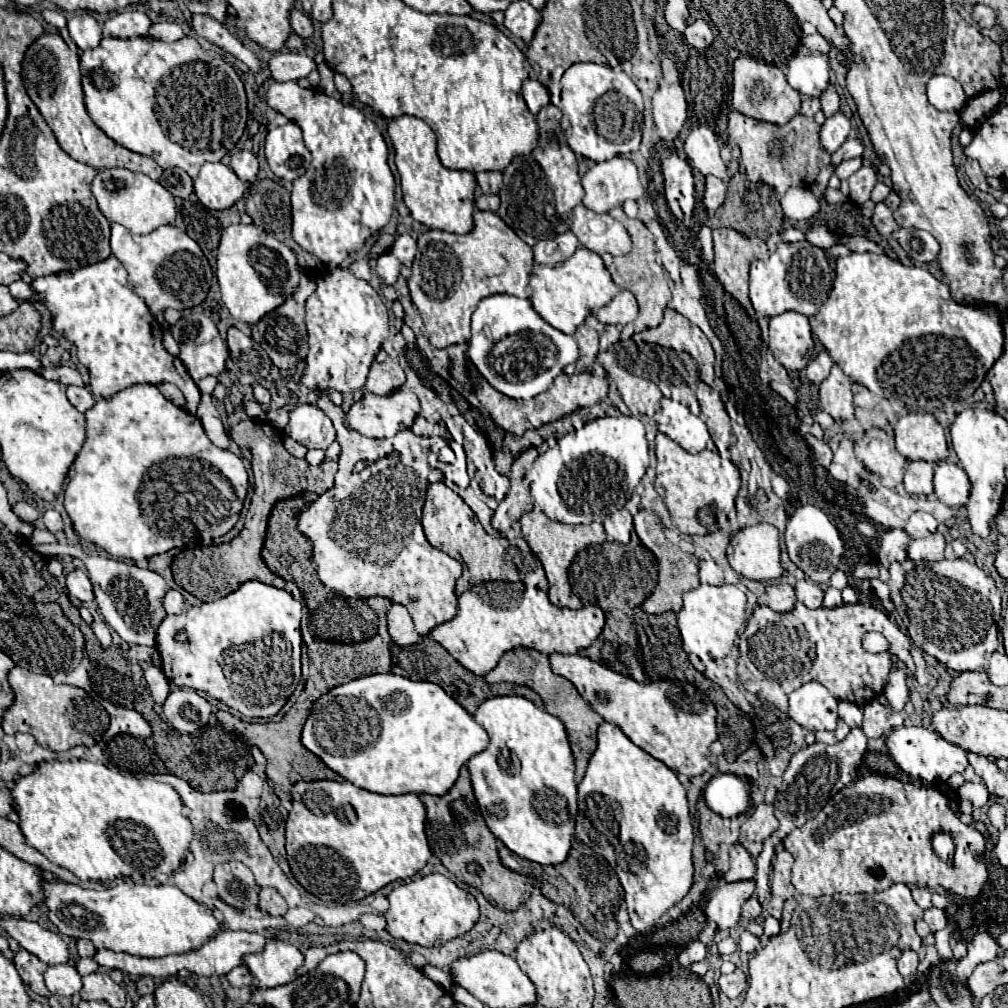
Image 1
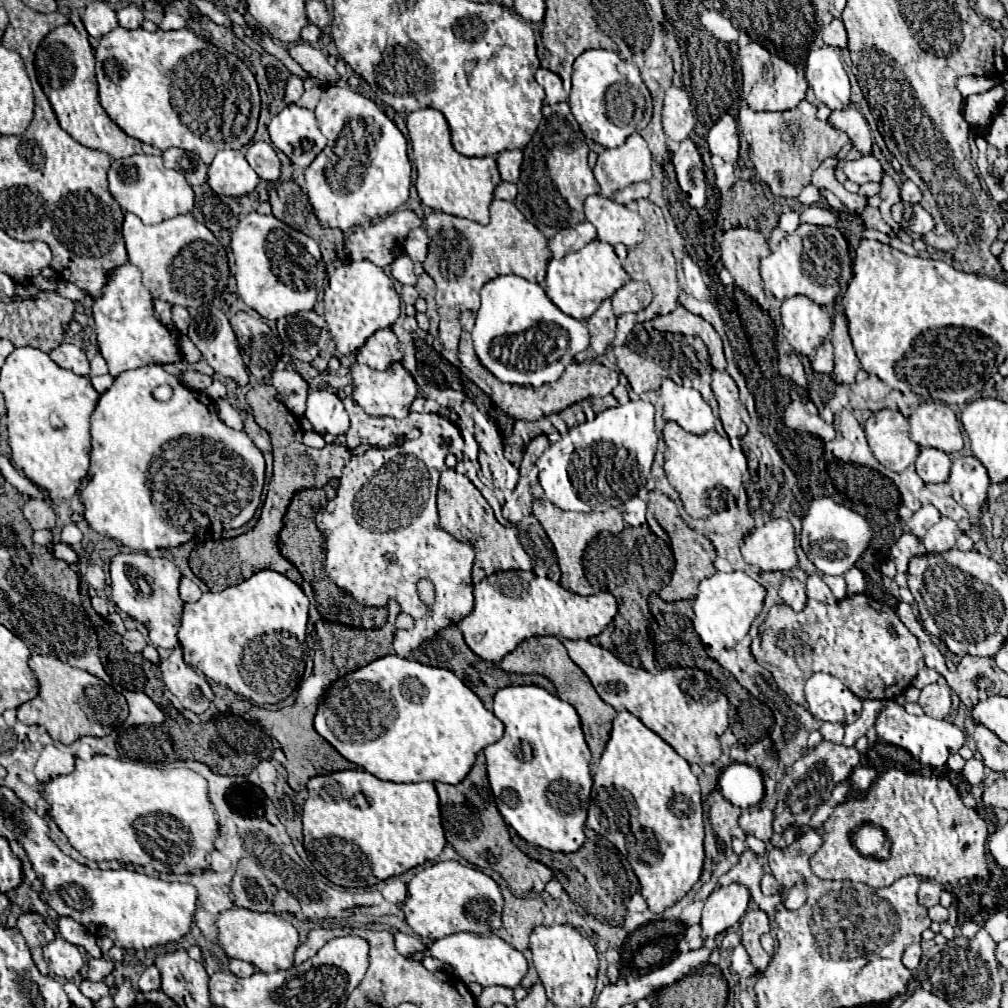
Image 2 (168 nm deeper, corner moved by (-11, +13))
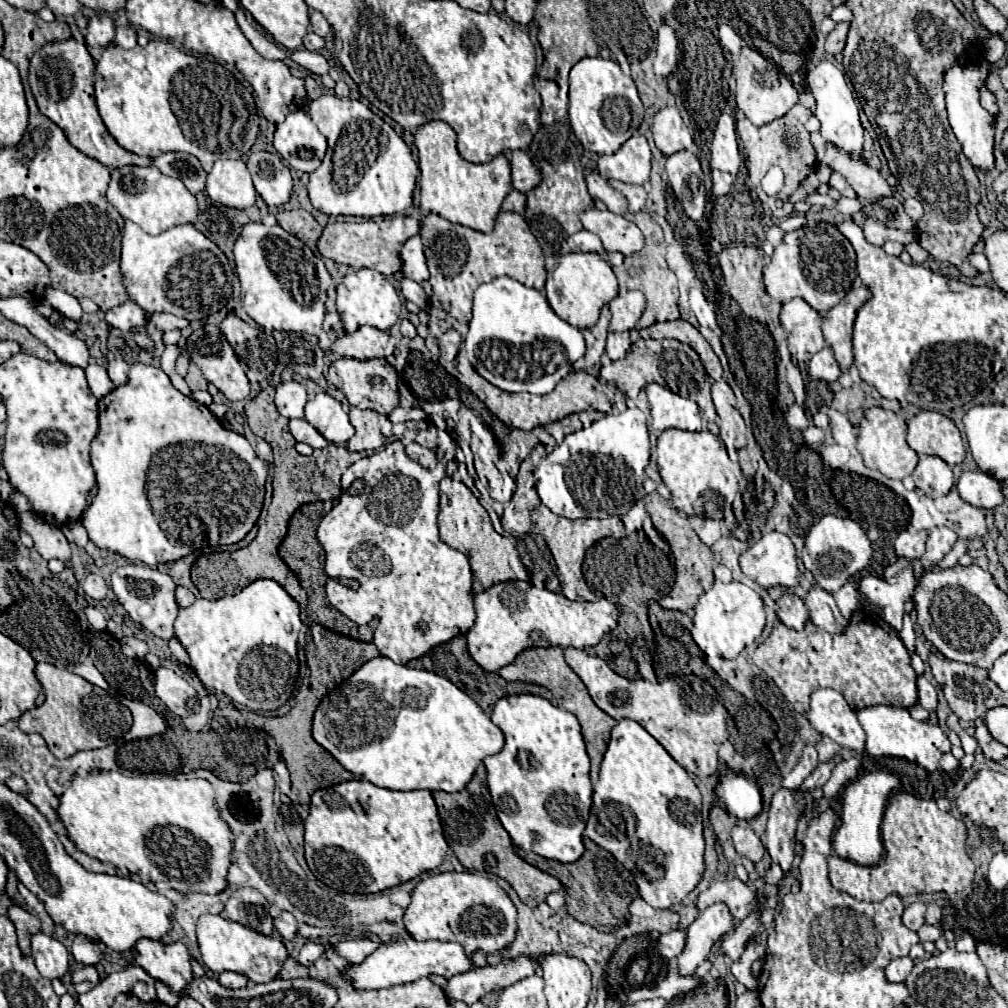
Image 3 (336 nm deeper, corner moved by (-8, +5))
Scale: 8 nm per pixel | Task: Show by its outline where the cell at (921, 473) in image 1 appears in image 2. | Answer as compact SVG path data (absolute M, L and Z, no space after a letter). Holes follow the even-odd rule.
M922 448L916 460L916 472L926 484L946 482L950 476L950 456L936 448Z

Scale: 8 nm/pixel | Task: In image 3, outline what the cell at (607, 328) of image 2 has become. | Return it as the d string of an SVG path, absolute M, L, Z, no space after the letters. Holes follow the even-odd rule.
M605 306L601 310L601 318L595 326L585 328L583 336L587 342L587 352L585 352L585 366L593 366L601 360L601 356L605 354L605 344L607 344L607 334L609 334L609 320L611 320L611 312L609 306Z

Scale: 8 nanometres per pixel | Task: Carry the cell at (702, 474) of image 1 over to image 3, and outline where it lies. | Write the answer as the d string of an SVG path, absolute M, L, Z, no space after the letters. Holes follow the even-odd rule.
M669 428L659 434L657 442L657 464L665 486L671 490L673 504L687 516L715 518L733 522L735 516L729 512L729 504L738 492L741 474L731 462L725 444L711 432L687 432Z

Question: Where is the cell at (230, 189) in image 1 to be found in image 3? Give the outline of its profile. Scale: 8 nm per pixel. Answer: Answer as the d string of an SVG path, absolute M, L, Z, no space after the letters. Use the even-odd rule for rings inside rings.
M241 158L217 160L213 170L207 174L205 190L215 204L229 208L249 208L257 198L255 186L251 184L251 174Z

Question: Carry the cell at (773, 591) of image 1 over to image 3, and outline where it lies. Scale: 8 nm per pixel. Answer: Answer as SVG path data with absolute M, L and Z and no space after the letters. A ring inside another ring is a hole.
M785 592L777 602L775 602L775 614L779 616L779 620L793 628L793 630L801 630L809 618L807 614L807 606L803 602L803 598L799 598L797 594Z

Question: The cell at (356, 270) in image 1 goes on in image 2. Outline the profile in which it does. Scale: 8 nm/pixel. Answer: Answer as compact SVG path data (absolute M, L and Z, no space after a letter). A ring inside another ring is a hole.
M396 210L368 228L346 234L344 252L352 260L370 260L386 268L404 254L404 238L418 226L422 226L422 220L412 210Z

